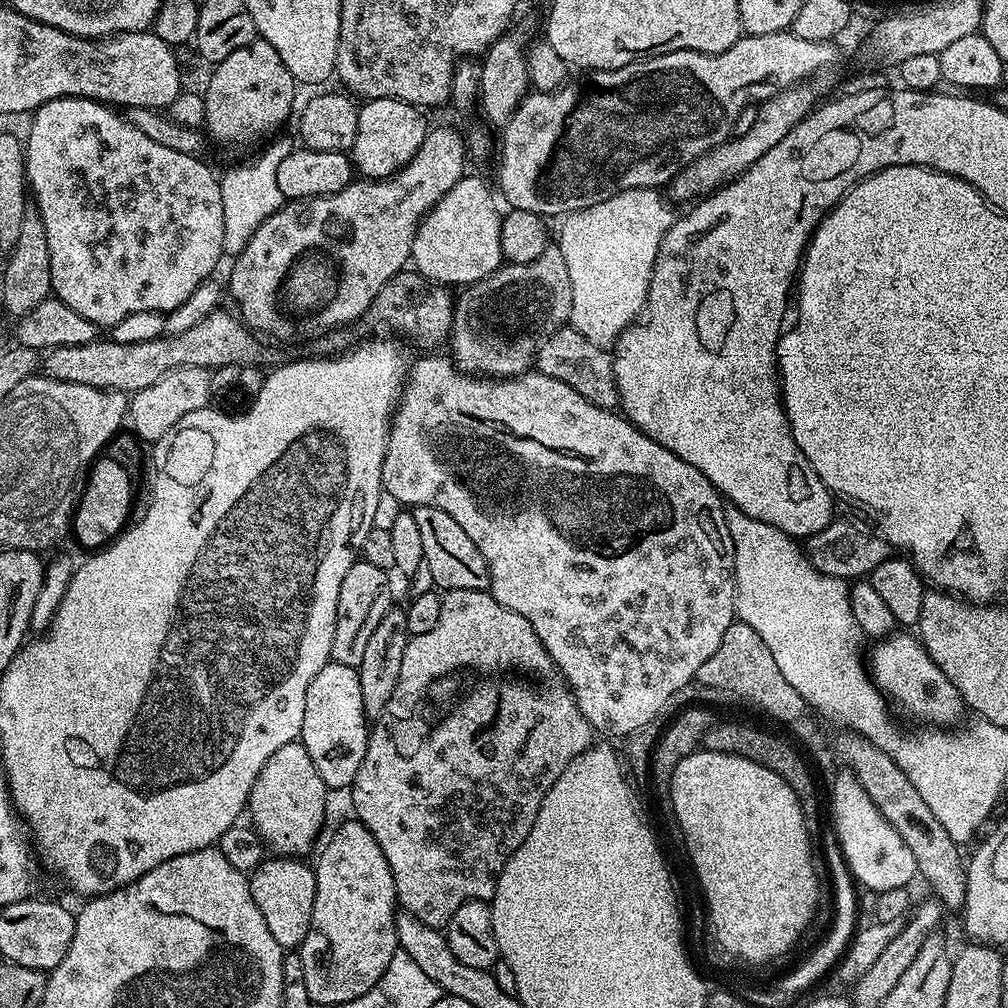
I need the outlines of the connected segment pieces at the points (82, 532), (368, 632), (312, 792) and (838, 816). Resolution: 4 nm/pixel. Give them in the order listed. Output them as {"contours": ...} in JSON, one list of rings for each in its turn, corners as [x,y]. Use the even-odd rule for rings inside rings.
{"contours":[[[[100,458],[86,473],[86,483],[78,496],[78,503],[70,521],[70,532],[82,547],[99,550],[112,543],[129,523],[128,511],[132,508],[133,477],[118,466],[118,462]],[[88,484],[88,485],[87,485]],[[128,520],[128,521],[127,521]]],[[[357,558],[350,570],[346,570],[346,578],[342,578],[342,590],[338,590],[338,614],[334,622],[331,659],[335,663],[357,669],[362,662],[365,647],[377,629],[378,622],[394,604],[392,592],[388,589],[388,576],[385,569],[370,566],[370,562],[363,558]]],[[[293,742],[270,754],[250,790],[246,812],[252,815],[251,827],[269,849],[273,848],[273,853],[304,858],[320,836],[328,796],[329,789],[325,788],[322,778],[318,778],[318,770],[314,770],[314,762],[306,746]]],[[[840,770],[836,776],[836,781],[832,784],[832,824],[831,827],[836,833],[840,848],[844,851],[844,857],[848,863],[853,877],[865,889],[872,889],[878,893],[895,888],[908,888],[911,880],[917,879],[916,862],[911,849],[903,842],[898,830],[890,826],[890,822],[883,817],[878,810],[878,806],[870,800],[870,795],[859,784],[858,778],[849,770]]]]}

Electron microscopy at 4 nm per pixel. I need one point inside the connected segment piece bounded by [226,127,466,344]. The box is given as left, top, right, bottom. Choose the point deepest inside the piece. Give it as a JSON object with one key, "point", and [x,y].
{"point":[314,265]}

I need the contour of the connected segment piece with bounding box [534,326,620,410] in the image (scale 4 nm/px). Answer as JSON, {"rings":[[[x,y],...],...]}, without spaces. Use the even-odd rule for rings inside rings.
{"rings":[[[559,328],[549,340],[546,340],[536,352],[534,368],[550,378],[558,378],[558,382],[566,382],[566,386],[578,390],[582,398],[594,402],[594,406],[612,410],[619,405],[620,395],[612,370],[612,356],[605,349],[590,342],[590,338],[582,338],[582,334],[578,334],[576,328]]]}

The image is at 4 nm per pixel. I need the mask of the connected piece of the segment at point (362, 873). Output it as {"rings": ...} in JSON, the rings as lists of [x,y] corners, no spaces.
{"rings":[[[349,818],[340,830],[333,834],[328,845],[324,848],[324,853],[317,860],[314,860],[314,871],[316,873],[314,914],[310,914],[310,930],[304,941],[300,943],[298,951],[302,958],[302,970],[306,970],[306,994],[310,994],[313,1005],[332,1004],[332,1006],[339,1006],[342,1002],[350,1002],[354,998],[366,994],[366,990],[373,988],[378,982],[378,978],[382,978],[386,966],[390,966],[390,958],[394,958],[394,954],[398,950],[396,942],[398,901],[396,887],[394,886],[394,874],[390,870],[390,862],[386,862],[386,854],[382,854],[382,846],[378,846],[378,842],[374,838],[374,834],[370,834],[370,830],[366,830],[366,826],[355,818]]]}

